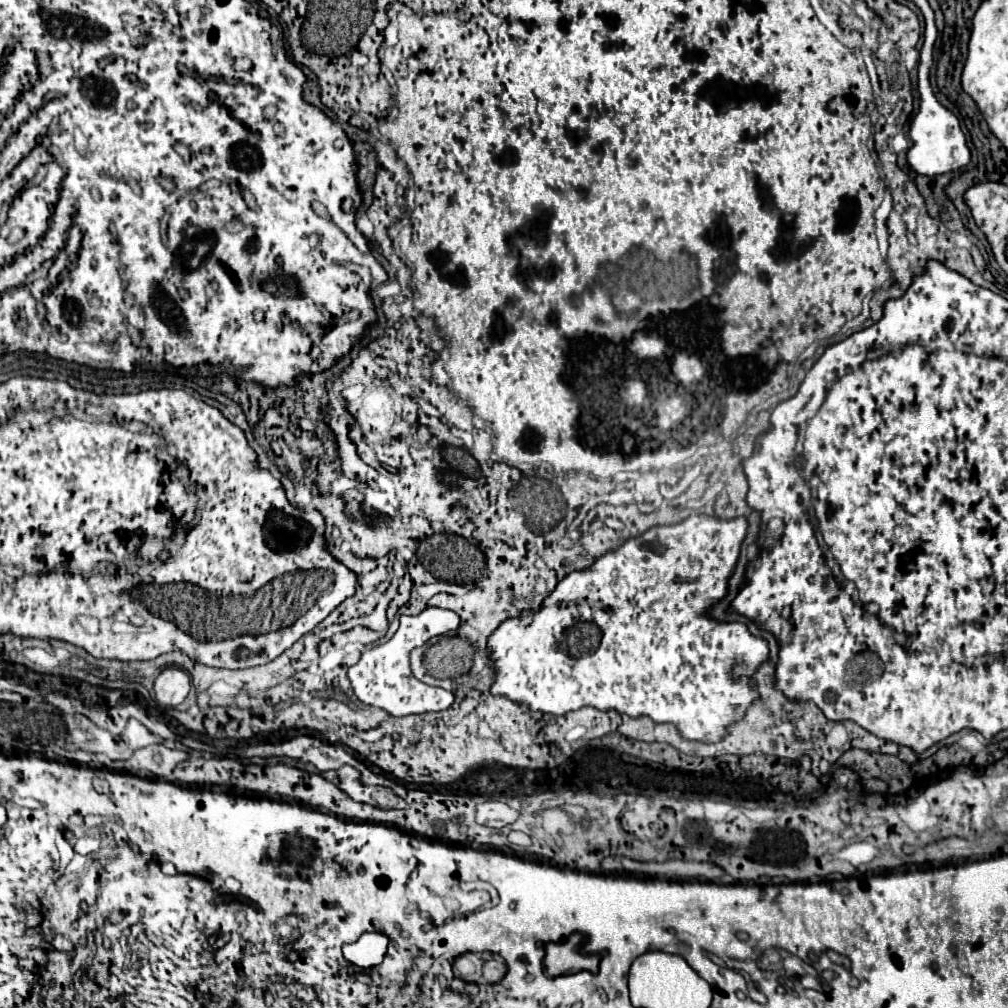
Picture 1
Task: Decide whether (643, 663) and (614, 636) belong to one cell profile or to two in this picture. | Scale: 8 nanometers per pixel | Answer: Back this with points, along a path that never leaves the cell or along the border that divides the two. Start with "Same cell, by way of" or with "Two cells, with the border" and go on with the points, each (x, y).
Same cell, by way of (631, 646)

